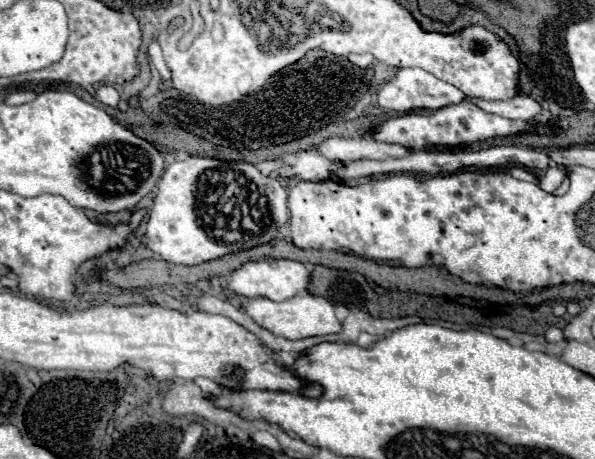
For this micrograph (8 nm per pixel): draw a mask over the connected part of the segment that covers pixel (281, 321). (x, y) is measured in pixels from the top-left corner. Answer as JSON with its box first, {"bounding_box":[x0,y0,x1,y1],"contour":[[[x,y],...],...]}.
{"bounding_box":[244,292,342,340],"contour":[[[302,292],[302,294],[294,296],[292,300],[284,300],[284,302],[272,302],[268,298],[254,298],[254,300],[248,300],[244,310],[262,328],[274,332],[276,336],[288,338],[288,340],[302,340],[308,336],[324,336],[324,334],[342,332],[342,324],[334,314],[334,306],[328,300],[324,300],[322,296],[312,296],[308,292]]]}

